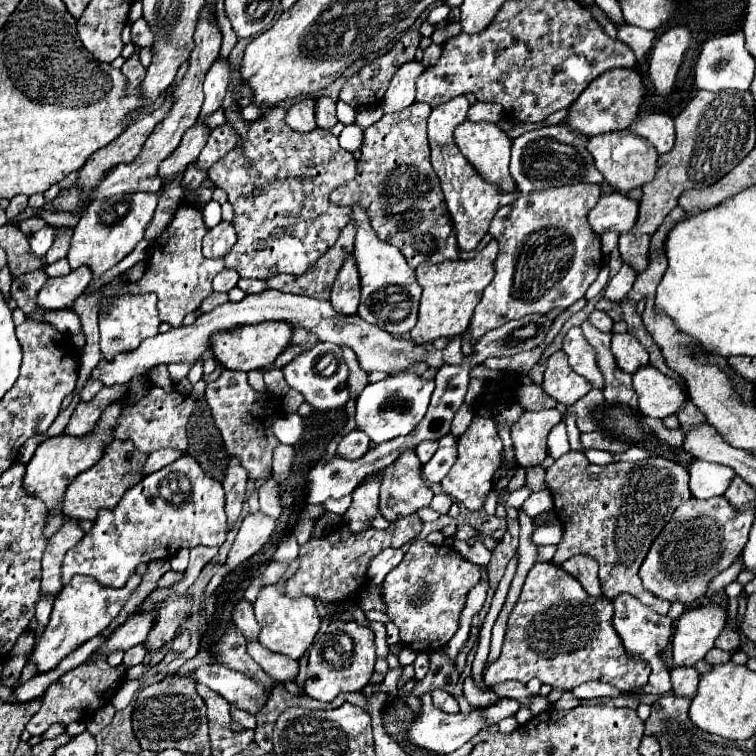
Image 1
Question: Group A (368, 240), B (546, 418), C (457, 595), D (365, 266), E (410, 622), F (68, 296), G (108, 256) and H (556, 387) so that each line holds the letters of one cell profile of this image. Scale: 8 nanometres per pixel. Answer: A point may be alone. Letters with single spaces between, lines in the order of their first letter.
A D
B
C E
F
G
H

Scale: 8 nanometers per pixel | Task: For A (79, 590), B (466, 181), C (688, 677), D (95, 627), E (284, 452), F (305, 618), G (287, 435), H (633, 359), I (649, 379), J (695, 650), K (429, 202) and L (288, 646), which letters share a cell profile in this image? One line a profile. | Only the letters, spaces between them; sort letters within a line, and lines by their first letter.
A D
B
C
E
F L
G
H
I
J
K

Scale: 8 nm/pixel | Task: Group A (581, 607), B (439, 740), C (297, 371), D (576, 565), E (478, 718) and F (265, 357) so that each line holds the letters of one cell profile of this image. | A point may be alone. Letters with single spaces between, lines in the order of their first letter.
A
B E
C
D
F

